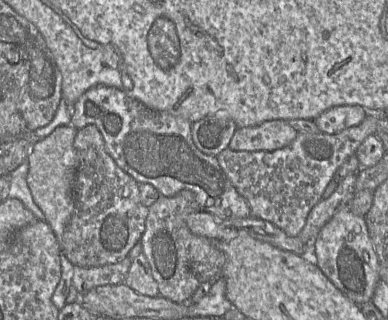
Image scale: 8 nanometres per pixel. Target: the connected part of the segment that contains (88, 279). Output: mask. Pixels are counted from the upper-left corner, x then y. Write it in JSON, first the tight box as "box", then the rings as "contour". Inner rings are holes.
{"box":[72,255,131,294],"contour":[[[127,255],[113,264],[89,268],[74,266],[72,285],[80,294],[85,294],[98,286],[123,283],[130,265],[131,261]]]}

